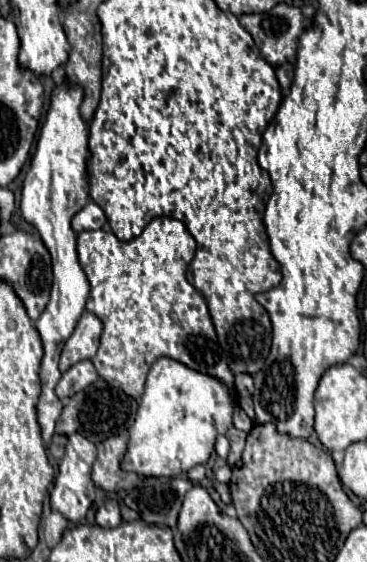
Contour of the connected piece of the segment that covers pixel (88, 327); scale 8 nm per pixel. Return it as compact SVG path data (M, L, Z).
M83 311L73 335L67 339L63 347L59 371L65 373L73 363L79 363L81 359L91 359L97 353L101 331L103 331L101 321L93 313Z

